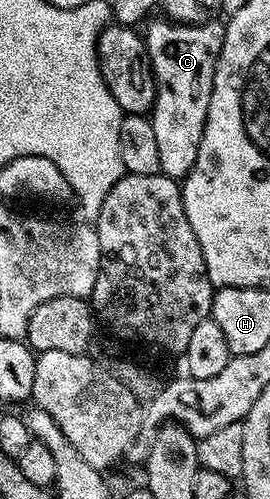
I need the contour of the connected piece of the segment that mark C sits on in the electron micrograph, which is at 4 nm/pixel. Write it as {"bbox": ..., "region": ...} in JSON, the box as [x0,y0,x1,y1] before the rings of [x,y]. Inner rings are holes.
{"bbox":[143,20,225,180],"region":[[[217,20],[202,22],[200,26],[160,21],[150,21],[143,30],[145,47],[157,81],[151,121],[159,147],[161,173],[174,180],[183,180],[191,168],[195,168],[195,160],[199,156],[199,144],[209,115],[217,57],[225,43],[225,26]]]}

